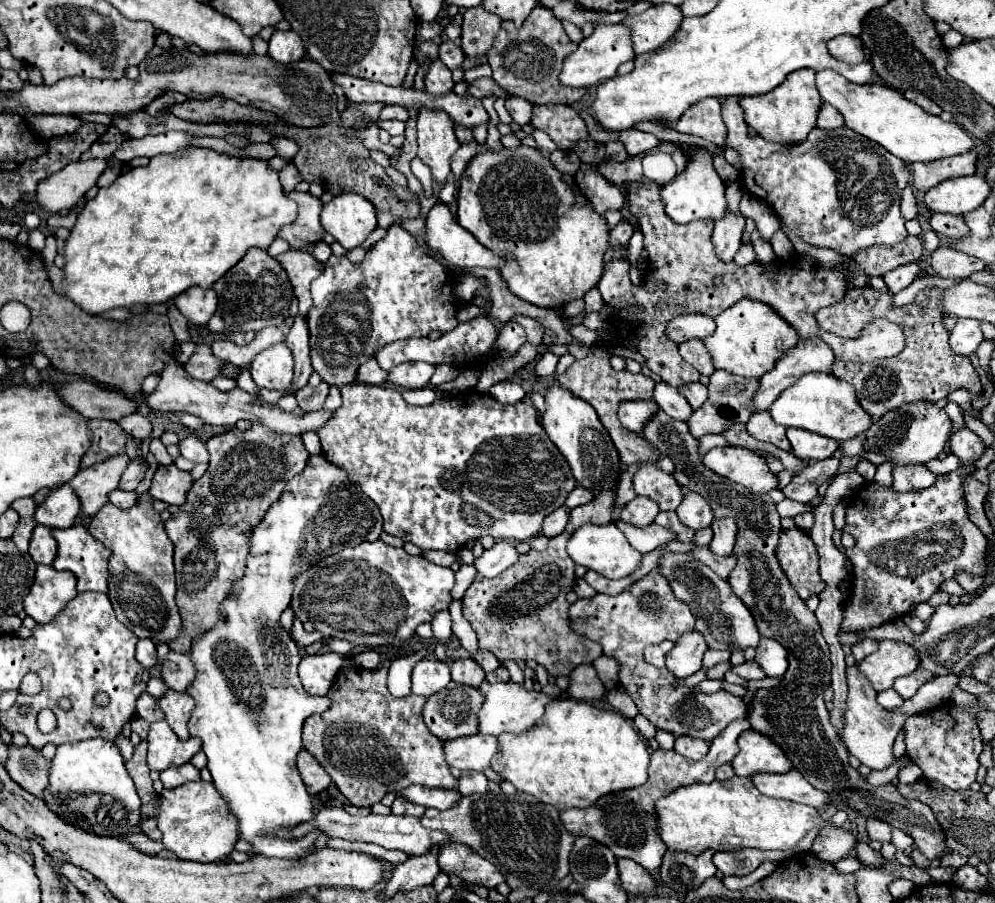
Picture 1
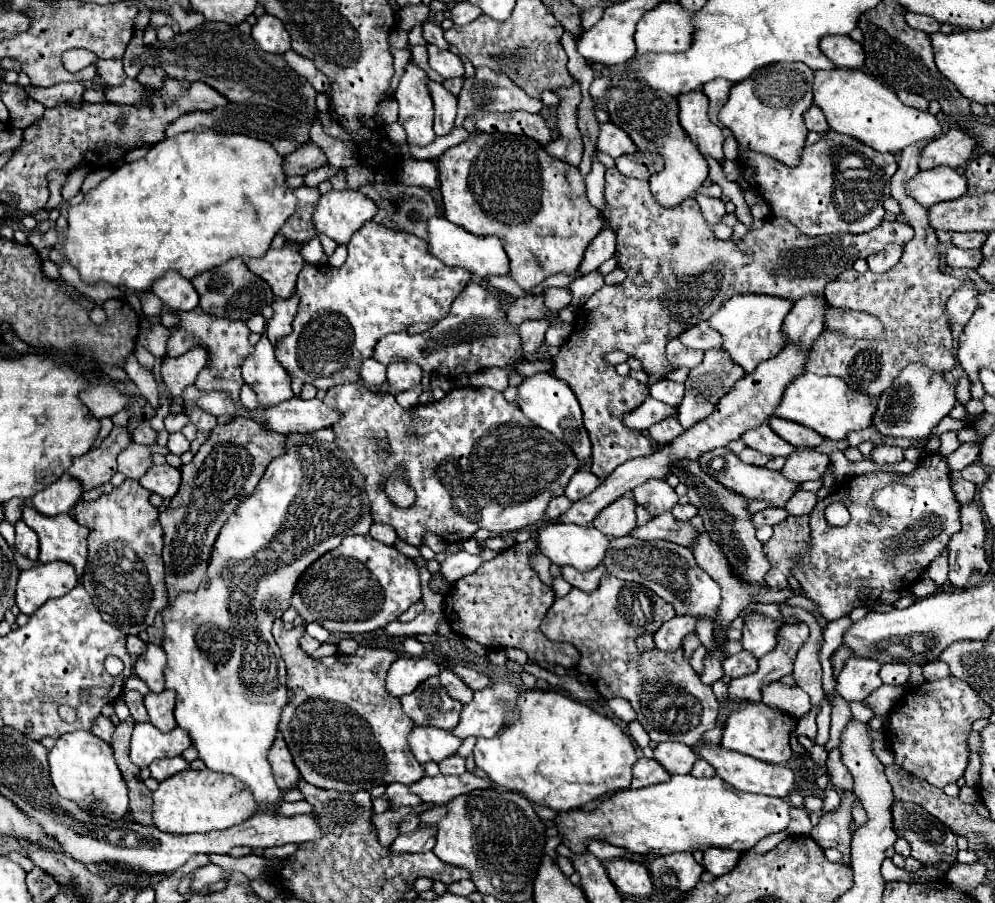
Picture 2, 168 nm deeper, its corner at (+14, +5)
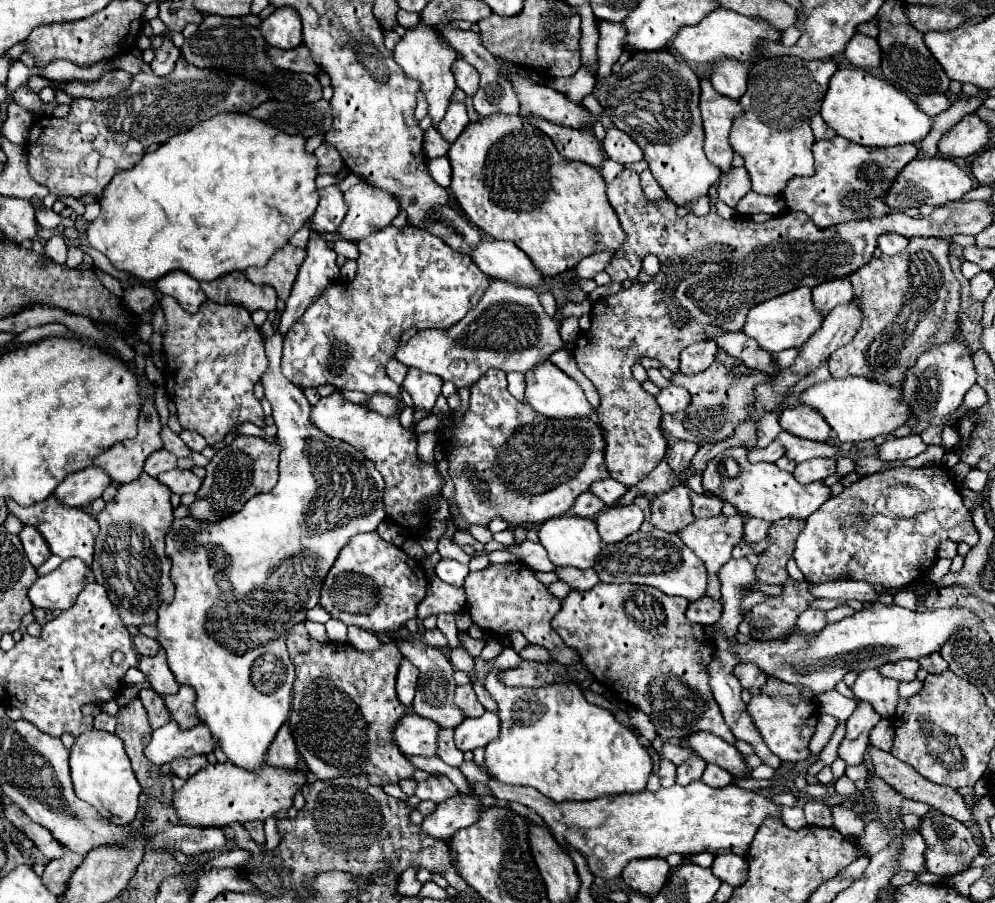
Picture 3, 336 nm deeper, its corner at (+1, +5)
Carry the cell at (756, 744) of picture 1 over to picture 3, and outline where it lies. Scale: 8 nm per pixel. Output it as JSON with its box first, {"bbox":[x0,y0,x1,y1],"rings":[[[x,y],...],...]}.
{"bbox":[746,678,818,762],"rings":[[[770,678],[762,694],[752,696],[750,704],[746,706],[758,734],[766,742],[766,746],[782,760],[782,762],[800,762],[806,760],[810,750],[808,742],[816,730],[818,722],[818,704],[816,702],[804,702],[798,698],[798,688],[792,684],[786,684],[778,678]]]}

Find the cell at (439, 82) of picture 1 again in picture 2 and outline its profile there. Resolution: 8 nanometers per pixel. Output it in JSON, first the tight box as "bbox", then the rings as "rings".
{"bbox":[429,82,457,136],"rings":[[[429,82],[429,90],[435,104],[435,134],[445,136],[455,128],[455,112],[457,112],[457,98],[445,90],[437,82]]]}

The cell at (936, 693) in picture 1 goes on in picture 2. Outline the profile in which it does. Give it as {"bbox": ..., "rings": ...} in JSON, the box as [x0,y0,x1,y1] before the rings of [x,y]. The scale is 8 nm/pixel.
{"bbox":[849,702,873,722],"rings":[[[851,702],[849,704],[851,712],[853,712],[853,718],[855,720],[861,720],[861,722],[869,722],[873,718],[873,710],[865,704],[865,702]]]}

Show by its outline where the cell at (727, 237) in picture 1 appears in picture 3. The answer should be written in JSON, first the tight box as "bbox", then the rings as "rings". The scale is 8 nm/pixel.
{"bbox":[718,168,750,208],"rings":[[[734,168],[730,170],[728,176],[720,178],[718,198],[730,208],[736,208],[738,200],[748,192],[750,192],[750,174],[746,168]]]}

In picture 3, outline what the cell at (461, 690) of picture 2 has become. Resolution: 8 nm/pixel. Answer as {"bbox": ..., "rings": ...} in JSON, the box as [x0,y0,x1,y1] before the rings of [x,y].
{"bbox":[456,684,484,718],"rings":[[[470,684],[456,686],[456,704],[458,704],[458,708],[462,708],[462,712],[468,718],[482,716],[482,712],[484,712],[484,706],[478,702],[478,698],[476,698],[476,694],[474,694]]]}

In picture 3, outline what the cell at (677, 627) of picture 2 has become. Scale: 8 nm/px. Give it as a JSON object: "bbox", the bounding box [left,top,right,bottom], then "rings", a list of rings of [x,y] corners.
{"bbox":[686,596,722,626],"rings":[[[704,596],[704,600],[696,600],[696,602],[690,604],[688,610],[686,610],[686,618],[688,618],[690,622],[702,624],[702,626],[716,624],[720,614],[722,614],[722,604],[716,602],[716,600],[710,600],[708,596]]]}

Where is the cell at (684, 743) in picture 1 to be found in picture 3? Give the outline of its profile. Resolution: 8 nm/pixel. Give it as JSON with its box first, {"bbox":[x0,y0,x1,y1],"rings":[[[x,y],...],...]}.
{"bbox":[676,752,706,786],"rings":[[[692,752],[690,758],[676,768],[676,782],[684,786],[684,784],[688,784],[692,780],[698,780],[702,776],[704,768],[706,768],[706,762],[696,752]]]}

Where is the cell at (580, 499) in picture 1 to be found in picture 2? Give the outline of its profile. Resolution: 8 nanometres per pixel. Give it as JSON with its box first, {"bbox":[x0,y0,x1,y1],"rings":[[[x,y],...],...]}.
{"bbox":[565,468,601,500],"rings":[[[583,468],[581,472],[577,472],[571,478],[569,486],[565,488],[565,496],[571,498],[571,500],[581,500],[581,498],[589,496],[589,492],[593,492],[599,484],[601,484],[601,480],[591,470]]]}

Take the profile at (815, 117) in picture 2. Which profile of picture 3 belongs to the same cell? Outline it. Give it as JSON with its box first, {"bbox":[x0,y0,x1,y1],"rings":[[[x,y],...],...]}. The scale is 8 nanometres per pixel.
{"bbox":[810,114,836,140],"rings":[[[816,114],[814,118],[812,118],[812,122],[810,122],[810,126],[812,126],[812,132],[814,132],[814,136],[816,136],[816,140],[822,140],[822,138],[832,138],[836,132],[822,120],[822,116],[820,114]]]}

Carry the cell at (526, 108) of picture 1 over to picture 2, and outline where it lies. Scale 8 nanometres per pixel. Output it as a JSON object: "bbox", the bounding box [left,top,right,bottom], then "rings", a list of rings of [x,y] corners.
{"bbox":[455,68,543,127],"rings":[[[477,68],[475,76],[465,78],[463,88],[458,95],[458,111],[455,120],[455,127],[463,126],[467,116],[475,109],[485,109],[490,112],[513,112],[513,110],[525,110],[531,114],[539,114],[543,108],[543,102],[537,98],[533,100],[525,90],[517,88],[509,76],[501,76],[501,72],[493,72],[489,68]]]}

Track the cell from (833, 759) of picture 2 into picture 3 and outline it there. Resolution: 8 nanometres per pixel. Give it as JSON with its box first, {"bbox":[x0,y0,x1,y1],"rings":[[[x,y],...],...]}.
{"bbox":[838,702,880,766],"rings":[[[858,702],[856,712],[846,722],[846,736],[840,742],[838,756],[848,766],[858,766],[864,762],[864,754],[868,750],[868,734],[880,722],[880,716],[866,702]]]}

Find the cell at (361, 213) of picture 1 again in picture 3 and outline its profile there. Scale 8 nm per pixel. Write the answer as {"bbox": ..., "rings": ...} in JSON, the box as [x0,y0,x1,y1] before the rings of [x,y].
{"bbox":[338,184,398,242],"rings":[[[356,184],[346,190],[344,202],[348,212],[338,226],[338,234],[350,242],[366,238],[370,232],[388,226],[398,216],[396,200],[388,192],[366,184]]]}

